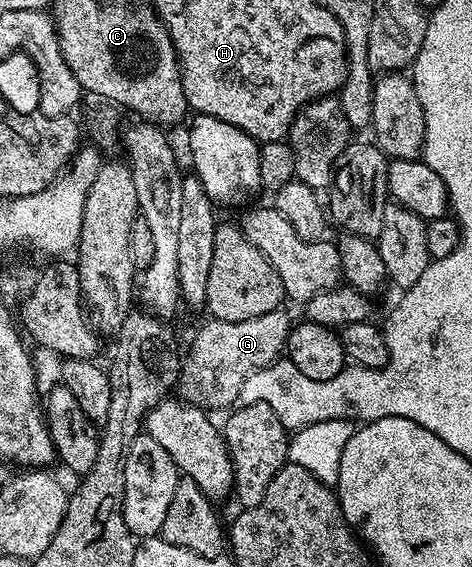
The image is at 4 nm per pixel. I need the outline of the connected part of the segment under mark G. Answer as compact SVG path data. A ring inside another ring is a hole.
M276 310L245 322L225 322L214 318L208 321L196 334L191 353L188 356L186 353L182 361L177 392L184 401L207 410L230 409L238 401L241 386L245 386L248 378L284 355L293 320L283 310Z

